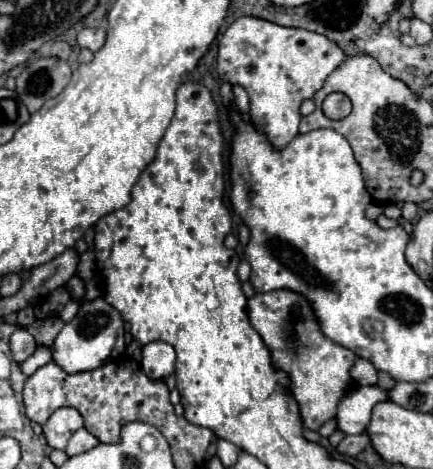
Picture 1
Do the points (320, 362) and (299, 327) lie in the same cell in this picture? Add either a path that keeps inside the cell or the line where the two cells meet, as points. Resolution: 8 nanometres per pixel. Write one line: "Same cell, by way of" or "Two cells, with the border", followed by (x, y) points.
Same cell, by way of (311, 344)

